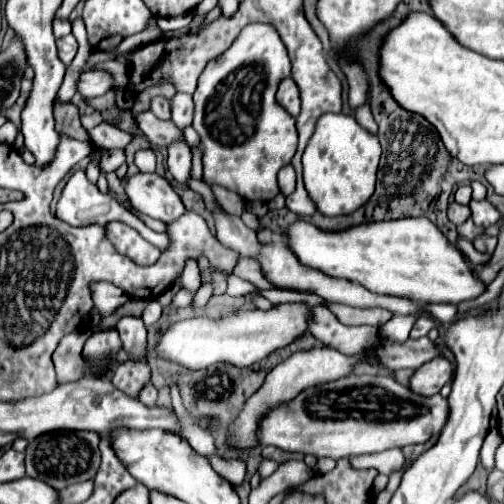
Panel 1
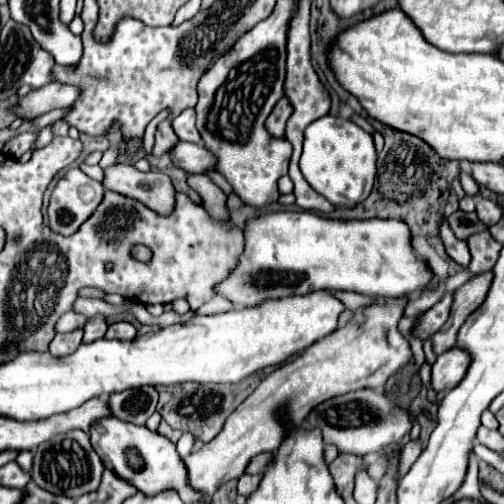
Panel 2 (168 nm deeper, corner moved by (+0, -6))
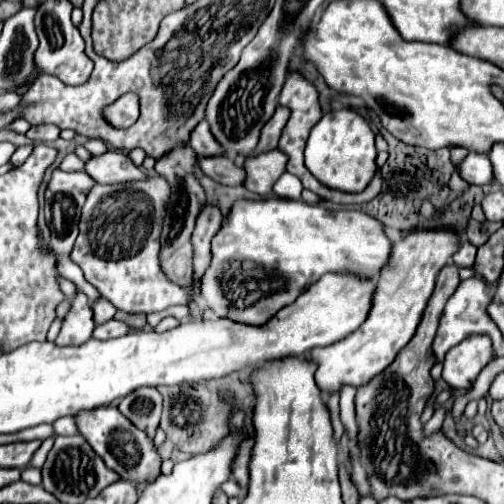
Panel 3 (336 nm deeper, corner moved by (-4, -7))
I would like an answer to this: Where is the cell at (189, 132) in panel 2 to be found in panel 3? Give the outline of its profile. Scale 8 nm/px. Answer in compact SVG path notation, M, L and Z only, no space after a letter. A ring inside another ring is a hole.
M205 119L191 131L189 145L193 147L193 151L199 157L213 157L213 155L221 155L223 153L223 149L219 147L219 143L215 141L215 137L211 135L209 123Z

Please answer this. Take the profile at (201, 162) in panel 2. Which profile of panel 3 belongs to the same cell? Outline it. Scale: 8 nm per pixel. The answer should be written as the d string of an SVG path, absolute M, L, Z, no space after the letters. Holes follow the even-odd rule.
M227 155L199 157L199 169L221 185L241 185L245 181L245 171L239 169Z

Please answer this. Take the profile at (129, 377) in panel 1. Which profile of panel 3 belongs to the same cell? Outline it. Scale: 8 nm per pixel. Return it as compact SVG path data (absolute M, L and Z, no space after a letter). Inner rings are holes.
M139 387L131 395L123 397L117 409L137 427L143 429L149 437L155 435L163 407L163 397L155 387Z

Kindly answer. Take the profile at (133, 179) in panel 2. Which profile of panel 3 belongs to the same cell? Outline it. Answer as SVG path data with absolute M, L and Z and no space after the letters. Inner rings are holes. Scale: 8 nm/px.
M107 151L101 157L93 157L85 163L85 171L101 185L147 179L147 175L139 167L135 167L131 157L123 151Z

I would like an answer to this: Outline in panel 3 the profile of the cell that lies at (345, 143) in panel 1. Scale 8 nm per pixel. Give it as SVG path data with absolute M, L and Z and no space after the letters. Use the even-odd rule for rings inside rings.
M353 109L325 113L321 121L311 129L305 147L305 165L317 177L317 181L329 189L345 193L359 193L371 183L377 173L375 157L375 133L367 125L367 121Z

